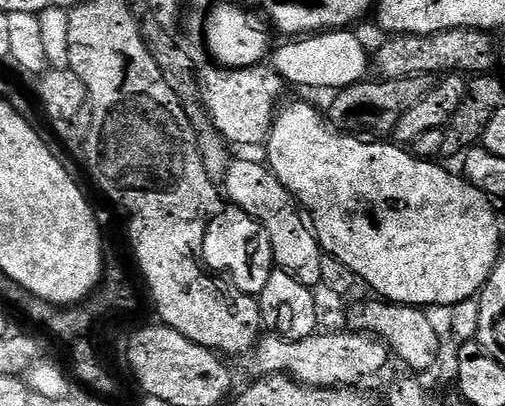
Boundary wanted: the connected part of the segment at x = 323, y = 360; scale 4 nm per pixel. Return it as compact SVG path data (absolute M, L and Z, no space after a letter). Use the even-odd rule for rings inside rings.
M317 332L306 340L297 342L287 342L285 338L275 336L261 337L257 341L254 357L261 375L285 374L302 386L331 390L356 388L364 384L360 382L382 373L388 358L390 359L390 351L383 342L360 332Z

